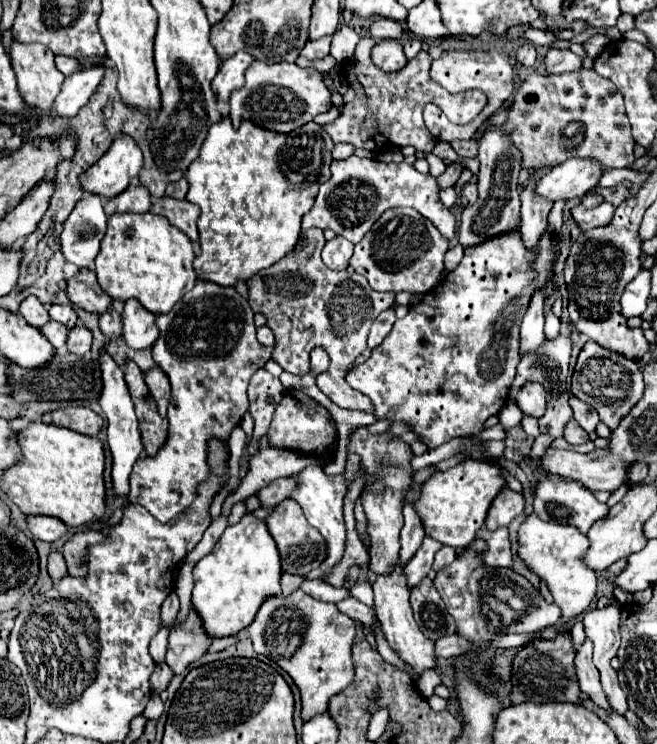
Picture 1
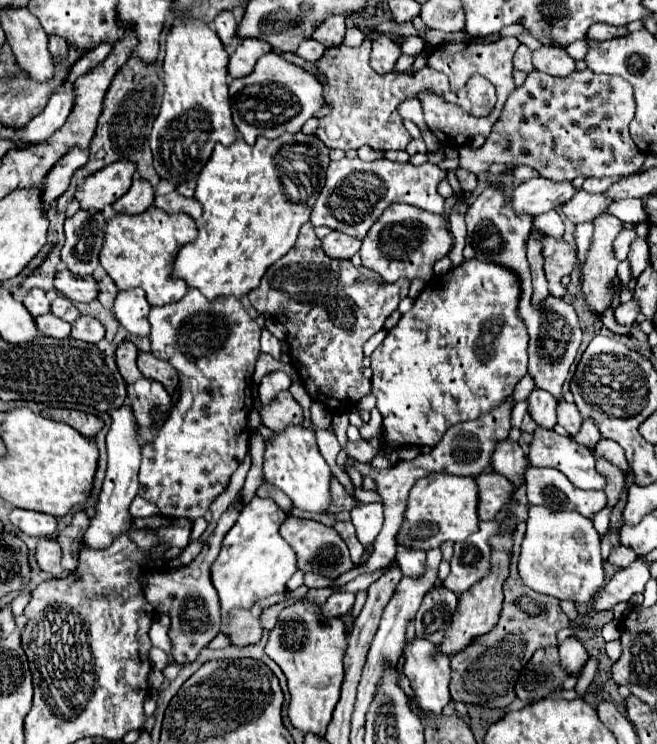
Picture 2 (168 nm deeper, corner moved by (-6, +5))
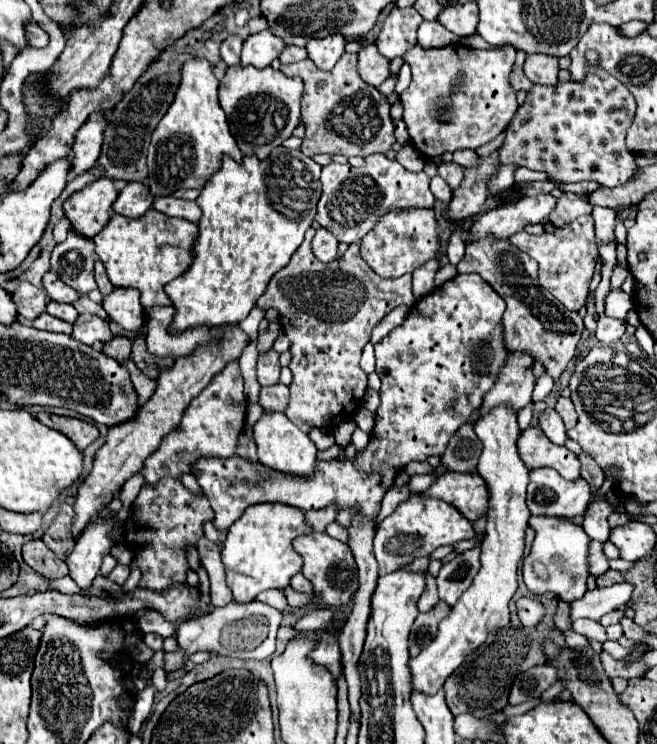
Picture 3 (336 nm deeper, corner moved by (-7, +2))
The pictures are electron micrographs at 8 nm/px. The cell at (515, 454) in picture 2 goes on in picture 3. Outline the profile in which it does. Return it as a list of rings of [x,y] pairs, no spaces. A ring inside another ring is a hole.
[[[510,406],[494,408],[486,418],[480,418],[474,426],[478,438],[484,444],[480,454],[478,472],[486,480],[490,490],[488,502],[488,524],[482,540],[482,568],[476,574],[472,586],[460,596],[452,606],[452,614],[440,622],[438,634],[428,648],[424,648],[416,658],[410,658],[412,686],[414,690],[434,694],[446,678],[464,662],[464,658],[476,650],[492,630],[504,628],[510,622],[508,602],[516,592],[516,568],[524,554],[524,532],[528,528],[530,510],[526,506],[526,488],[530,482],[530,470],[522,462],[516,440],[520,436],[516,414]]]

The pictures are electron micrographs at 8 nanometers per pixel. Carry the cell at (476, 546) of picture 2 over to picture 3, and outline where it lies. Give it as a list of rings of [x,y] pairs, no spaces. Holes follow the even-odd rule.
[[[480,544],[458,554],[448,564],[442,566],[436,582],[438,582],[438,594],[442,600],[446,600],[450,606],[458,602],[458,598],[470,588],[474,576],[480,570]]]

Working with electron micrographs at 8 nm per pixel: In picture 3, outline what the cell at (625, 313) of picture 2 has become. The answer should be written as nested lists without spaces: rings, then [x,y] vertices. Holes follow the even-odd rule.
[[[600,316],[598,318],[598,328],[596,328],[596,338],[602,344],[614,344],[622,338],[626,332],[626,320],[610,318],[610,316]]]

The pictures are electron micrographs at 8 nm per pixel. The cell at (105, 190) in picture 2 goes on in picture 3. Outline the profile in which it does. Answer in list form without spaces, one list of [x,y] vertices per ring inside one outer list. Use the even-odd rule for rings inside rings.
[[[98,178],[64,202],[64,214],[76,232],[92,238],[110,220],[110,210],[118,194],[112,178]]]

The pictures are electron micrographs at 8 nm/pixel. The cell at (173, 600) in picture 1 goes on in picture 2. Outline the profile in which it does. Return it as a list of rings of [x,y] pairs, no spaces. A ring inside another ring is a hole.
[[[159,615],[157,621],[153,621],[153,625],[151,625],[149,637],[151,637],[151,641],[153,641],[153,647],[163,649],[163,651],[171,657],[171,643],[169,643],[169,637],[167,637],[169,623],[171,623],[171,621],[169,621],[167,615]]]

